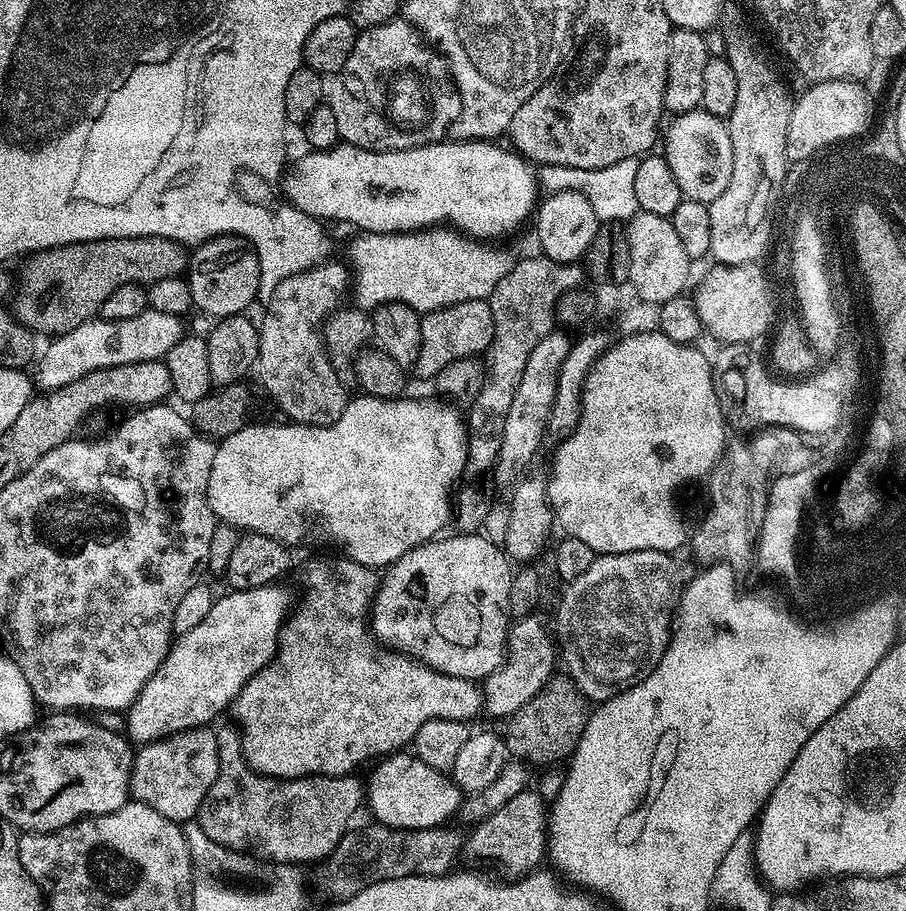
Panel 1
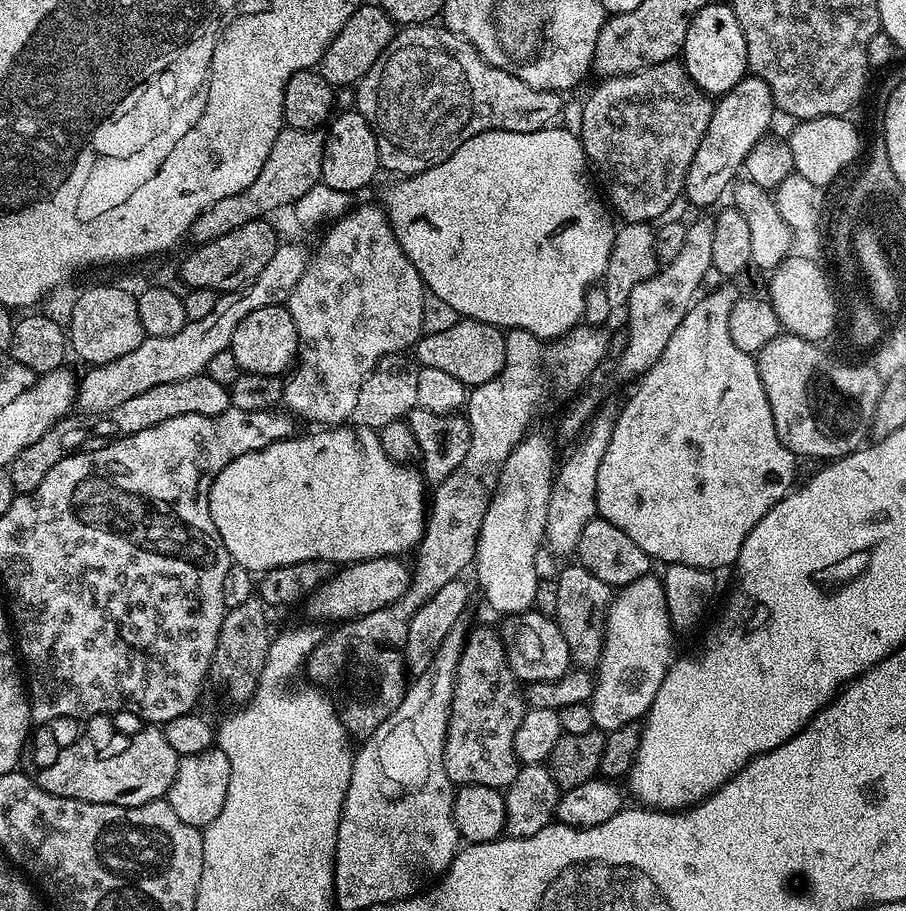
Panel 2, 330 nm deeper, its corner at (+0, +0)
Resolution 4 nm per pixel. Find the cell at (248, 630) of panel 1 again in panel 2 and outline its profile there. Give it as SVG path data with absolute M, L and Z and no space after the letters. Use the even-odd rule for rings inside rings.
M379 556L369 560L358 560L355 564L341 567L328 581L320 584L308 595L308 599L303 601L302 609L309 621L321 622L320 620L336 620L332 622L351 622L358 616L374 614L374 610L382 610L388 604L392 604L402 594L406 594L408 583L412 581L412 574L409 565L403 564L403 559L394 556Z

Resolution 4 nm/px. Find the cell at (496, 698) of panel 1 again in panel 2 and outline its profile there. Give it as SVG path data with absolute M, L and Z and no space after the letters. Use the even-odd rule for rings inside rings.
M568 563L559 569L555 579L558 586L558 610L554 619L562 630L562 638L566 638L572 664L592 670L600 661L600 651L606 635L606 613L614 592L606 582L602 582L602 578L594 578L594 574L590 574L590 570L586 570L580 563Z

